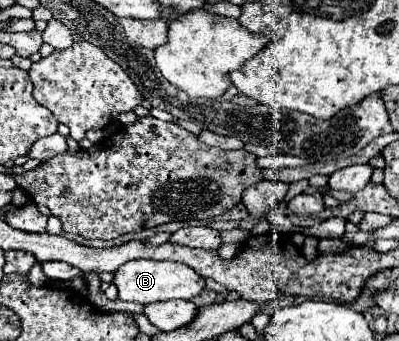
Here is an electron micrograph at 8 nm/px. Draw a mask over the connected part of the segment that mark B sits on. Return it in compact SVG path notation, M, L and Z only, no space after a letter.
M130 261L124 263L114 273L114 283L118 287L118 297L122 301L134 301L140 305L150 305L168 299L192 299L204 289L204 279L188 265L176 261Z

